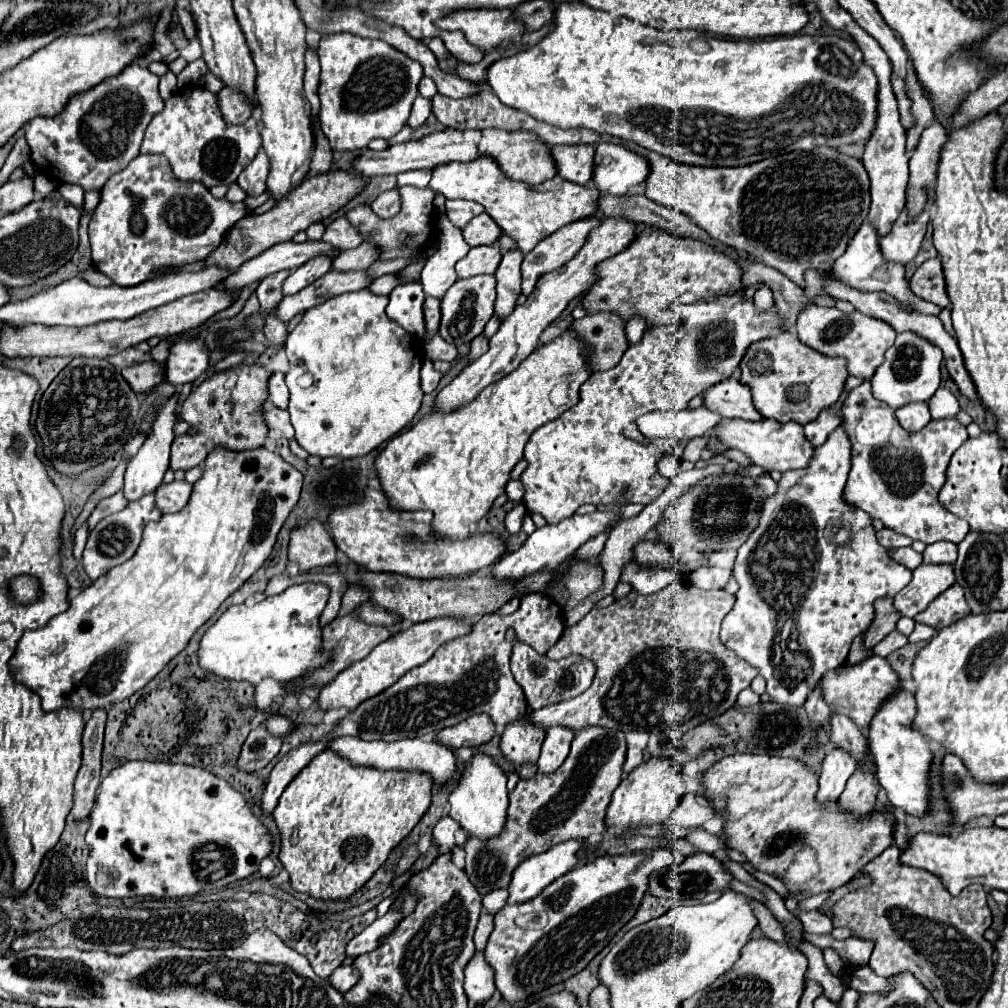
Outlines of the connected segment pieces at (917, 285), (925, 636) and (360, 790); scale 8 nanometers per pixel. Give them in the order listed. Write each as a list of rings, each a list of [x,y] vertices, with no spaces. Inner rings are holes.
[[[939,258],[925,260],[917,268],[913,278],[909,280],[909,286],[913,288],[915,296],[919,296],[927,302],[933,302],[939,308],[949,308],[949,298],[947,298],[945,278],[943,278],[943,268],[941,268]]]
[[[917,624],[917,626],[915,626],[915,630],[913,630],[913,632],[911,632],[911,636],[909,636],[909,642],[929,640],[929,638],[933,638],[933,634],[935,634],[935,630],[931,630],[929,626],[925,626],[925,624]]]
[[[325,750],[305,766],[299,776],[285,788],[273,818],[281,830],[281,854],[285,870],[291,876],[291,886],[297,892],[319,900],[349,898],[357,892],[375,870],[387,860],[389,852],[413,830],[431,804],[433,780],[425,772],[377,770],[371,766],[353,766],[347,758]]]

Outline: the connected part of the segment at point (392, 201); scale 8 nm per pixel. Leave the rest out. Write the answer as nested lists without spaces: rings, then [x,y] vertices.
[[[397,188],[381,192],[381,194],[371,202],[371,208],[373,208],[373,212],[375,212],[379,218],[393,218],[393,216],[397,214],[399,206],[401,206],[401,198],[399,198]]]

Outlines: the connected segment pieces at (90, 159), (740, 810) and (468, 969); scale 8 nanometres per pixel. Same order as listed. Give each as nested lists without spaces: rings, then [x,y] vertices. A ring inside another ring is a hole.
[[[133,62],[119,76],[73,96],[59,116],[31,120],[25,138],[33,164],[57,182],[79,184],[83,190],[99,190],[109,176],[123,170],[139,154],[145,128],[163,108],[157,86],[159,76]]]
[[[733,754],[715,762],[703,774],[701,782],[715,812],[725,820],[723,842],[745,854],[757,870],[785,876],[797,850],[813,848],[817,852],[821,870],[799,888],[799,894],[791,894],[797,900],[843,886],[861,866],[893,846],[893,820],[889,820],[881,808],[875,808],[869,816],[855,818],[841,810],[837,802],[819,804],[815,798],[819,788],[817,772],[797,758]]]
[[[475,952],[475,956],[465,966],[465,994],[469,1002],[485,1006],[495,994],[495,972],[489,968],[485,954]]]

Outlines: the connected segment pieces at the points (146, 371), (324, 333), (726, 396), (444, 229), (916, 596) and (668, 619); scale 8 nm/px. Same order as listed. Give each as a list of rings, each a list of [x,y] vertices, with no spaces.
[[[139,362],[129,364],[121,370],[127,384],[133,388],[135,394],[143,394],[153,390],[157,384],[163,382],[163,368],[157,362]]]
[[[369,288],[339,294],[319,306],[309,308],[295,330],[289,332],[285,340],[285,352],[289,356],[289,372],[285,380],[291,392],[289,414],[295,428],[295,438],[309,454],[321,458],[365,456],[401,432],[417,414],[423,400],[419,386],[423,342],[391,320],[385,314],[385,306],[387,296],[377,296]]]
[[[735,378],[715,384],[711,390],[705,390],[705,406],[719,412],[723,418],[741,418],[741,420],[763,420],[751,402],[751,392]]]
[[[439,216],[435,226],[439,232],[439,250],[425,262],[419,282],[427,296],[441,300],[457,280],[455,264],[469,252],[469,244],[465,244],[461,230],[453,228],[445,216]]]
[[[921,564],[913,572],[913,580],[895,596],[895,608],[901,616],[913,618],[923,612],[941,592],[955,584],[951,564]]]
[[[677,580],[657,594],[643,596],[631,590],[627,596],[617,598],[611,606],[593,608],[579,624],[567,628],[559,642],[547,652],[549,658],[579,654],[593,660],[597,664],[593,684],[589,686],[589,690],[571,700],[535,710],[529,720],[543,728],[561,724],[575,732],[589,724],[601,724],[605,728],[617,728],[621,732],[645,730],[655,734],[667,730],[687,732],[703,722],[721,716],[735,706],[739,692],[749,688],[753,678],[759,674],[757,668],[749,666],[719,640],[721,620],[727,616],[733,604],[735,596],[727,594],[725,590],[701,590]]]

